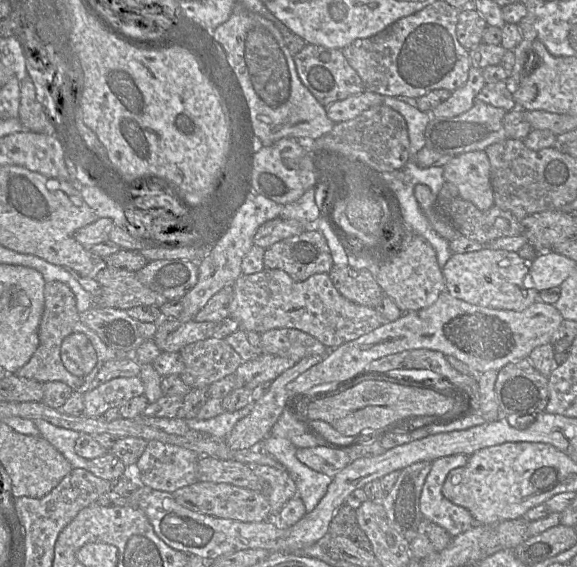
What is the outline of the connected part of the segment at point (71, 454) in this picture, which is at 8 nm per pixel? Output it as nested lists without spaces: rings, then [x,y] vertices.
[[[42,419],[33,421],[39,430],[40,436],[54,446],[68,460],[73,469],[87,469],[89,460],[80,457],[74,450],[80,432],[57,427]]]

